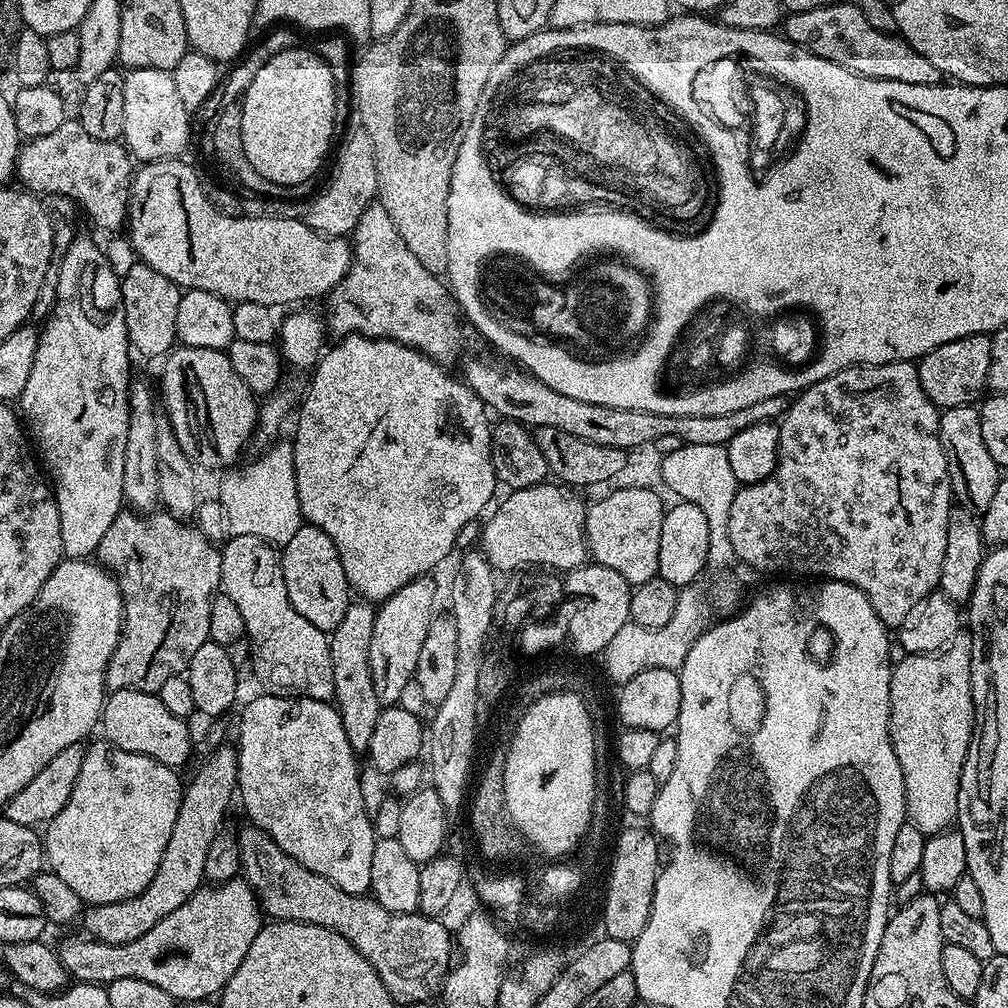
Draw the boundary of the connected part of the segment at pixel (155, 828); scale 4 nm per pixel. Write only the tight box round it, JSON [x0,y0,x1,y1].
[42,738,185,906]

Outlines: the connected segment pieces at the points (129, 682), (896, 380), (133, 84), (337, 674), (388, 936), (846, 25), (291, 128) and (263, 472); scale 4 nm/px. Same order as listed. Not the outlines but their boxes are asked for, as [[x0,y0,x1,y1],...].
[[94,510,221,693],[730,360,954,630],[122,68,192,161],[329,598,382,754],[238,827,454,1005],[783,2,942,86],[240,46,337,187],[218,439,302,546]]

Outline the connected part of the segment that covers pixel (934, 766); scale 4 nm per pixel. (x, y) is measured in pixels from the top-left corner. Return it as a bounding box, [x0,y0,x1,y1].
[888,630,976,837]

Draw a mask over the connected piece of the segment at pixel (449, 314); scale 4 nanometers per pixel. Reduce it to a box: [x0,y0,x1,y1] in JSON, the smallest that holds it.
[326,202,460,366]

